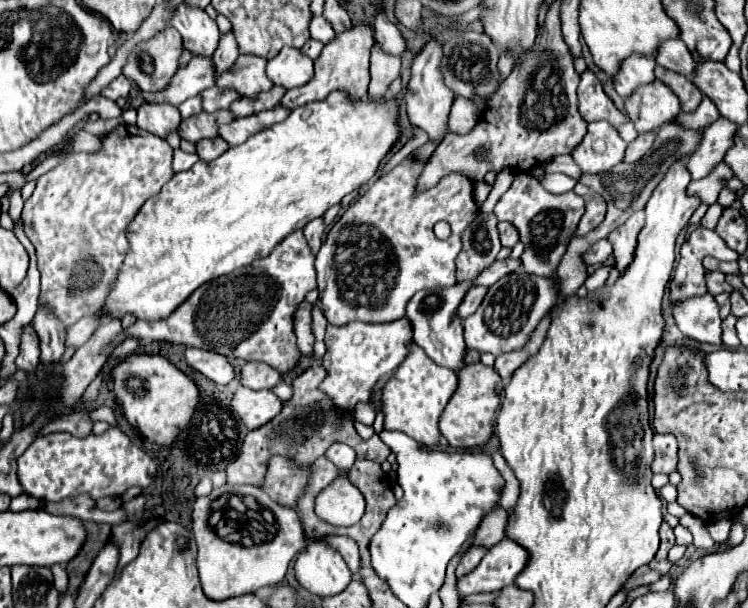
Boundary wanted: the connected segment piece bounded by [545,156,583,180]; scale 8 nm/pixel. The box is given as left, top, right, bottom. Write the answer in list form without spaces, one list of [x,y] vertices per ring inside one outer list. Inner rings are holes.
[[[557,156],[555,160],[549,160],[545,164],[545,172],[563,172],[575,180],[581,180],[581,174],[583,174],[577,162],[571,160],[571,156]]]

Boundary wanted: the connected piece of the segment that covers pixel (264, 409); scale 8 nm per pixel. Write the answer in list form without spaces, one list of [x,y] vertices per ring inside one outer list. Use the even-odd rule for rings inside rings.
[[[239,386],[233,396],[233,408],[247,430],[255,430],[271,422],[281,412],[283,402],[271,390],[249,390]]]

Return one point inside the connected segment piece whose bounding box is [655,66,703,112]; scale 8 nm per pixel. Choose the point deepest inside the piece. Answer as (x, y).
(689, 96)

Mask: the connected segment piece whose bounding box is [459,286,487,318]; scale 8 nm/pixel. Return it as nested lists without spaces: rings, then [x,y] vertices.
[[[475,286],[475,288],[471,288],[471,290],[465,294],[465,300],[461,302],[459,316],[461,316],[461,318],[471,316],[471,314],[479,308],[479,304],[481,304],[481,300],[483,300],[485,294],[487,294],[487,288],[485,288],[485,286]]]

